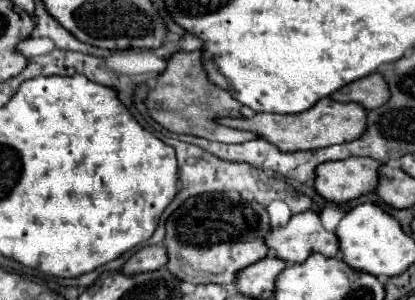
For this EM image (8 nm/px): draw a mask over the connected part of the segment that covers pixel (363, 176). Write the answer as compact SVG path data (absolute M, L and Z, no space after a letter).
M372 157L330 161L318 165L314 187L324 199L332 203L346 203L376 189L380 167L382 163Z

